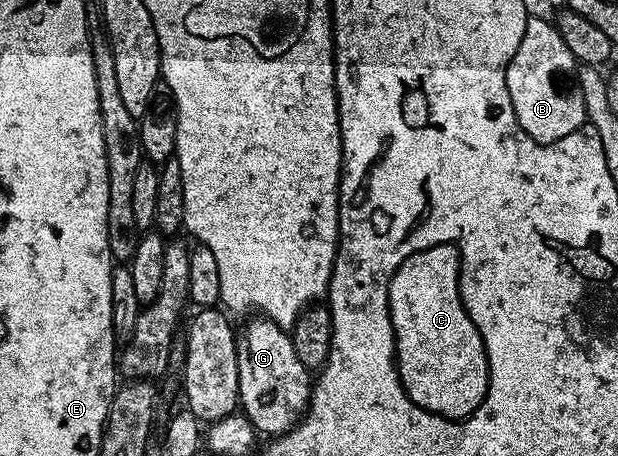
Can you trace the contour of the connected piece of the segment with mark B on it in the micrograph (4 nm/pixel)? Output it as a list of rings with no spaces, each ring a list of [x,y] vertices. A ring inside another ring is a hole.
[[[527,16],[524,38],[520,38],[520,46],[516,46],[516,54],[512,54],[506,67],[506,85],[520,126],[536,143],[558,146],[561,140],[568,139],[570,135],[571,139],[587,123],[581,92],[565,92],[558,85],[558,76],[565,72],[573,73],[575,68],[574,55],[572,50],[568,50],[564,38],[560,38],[557,23]]]

